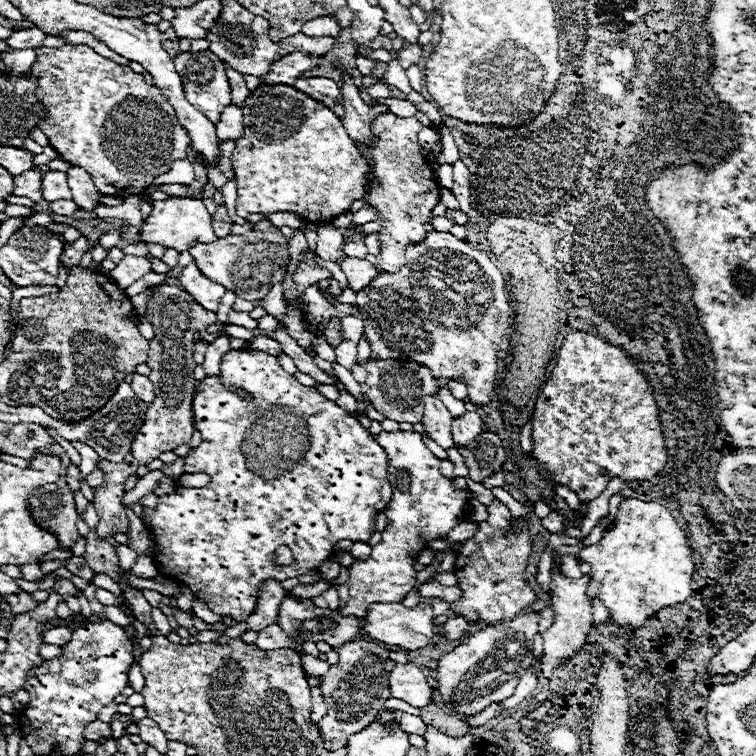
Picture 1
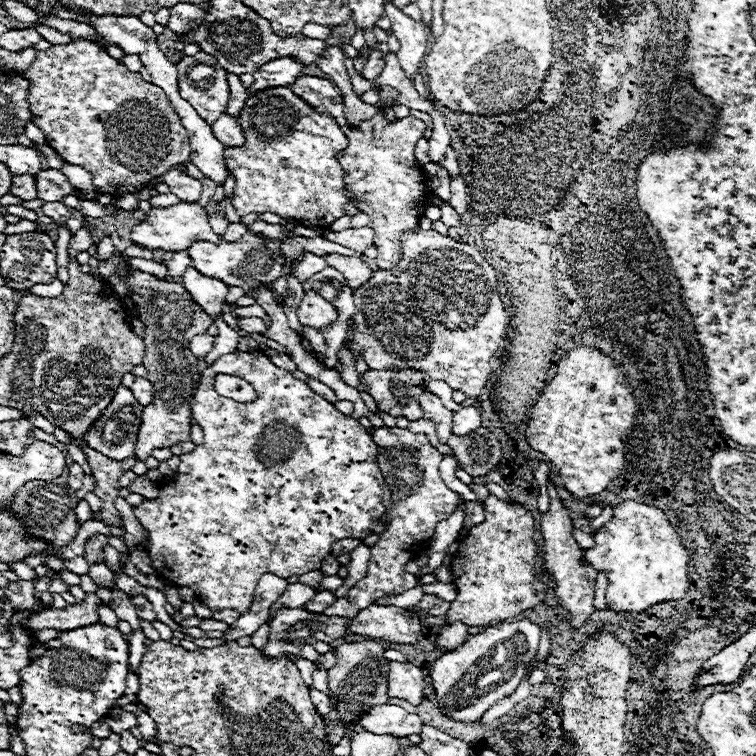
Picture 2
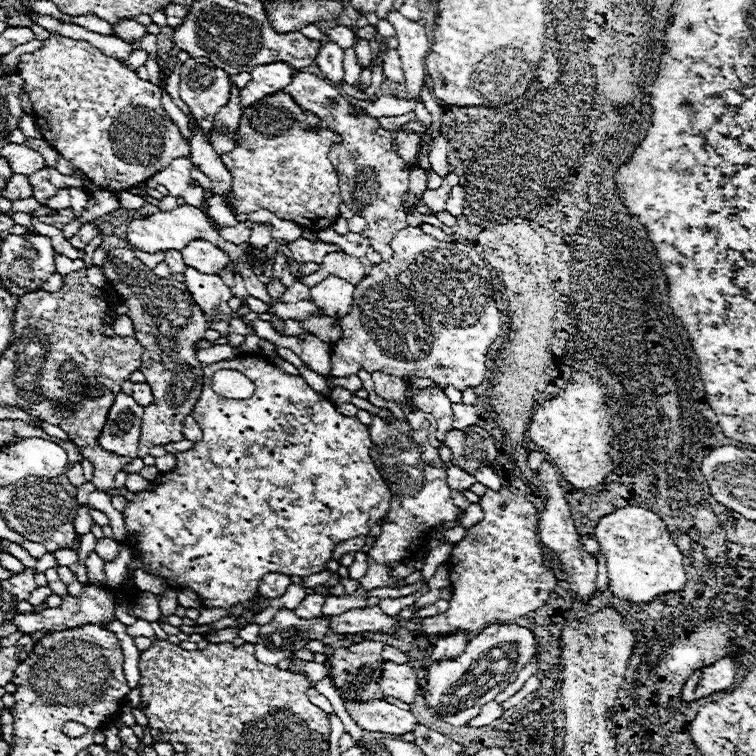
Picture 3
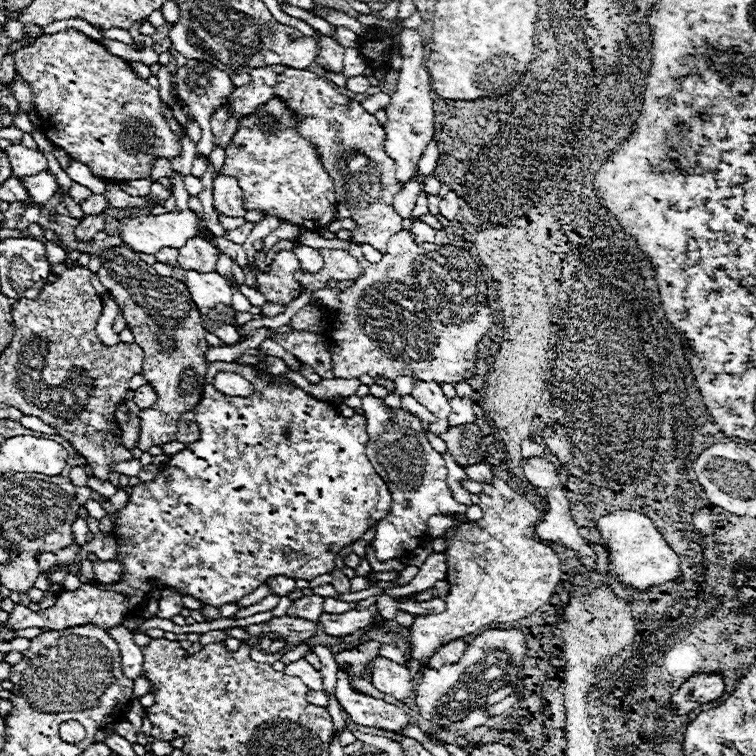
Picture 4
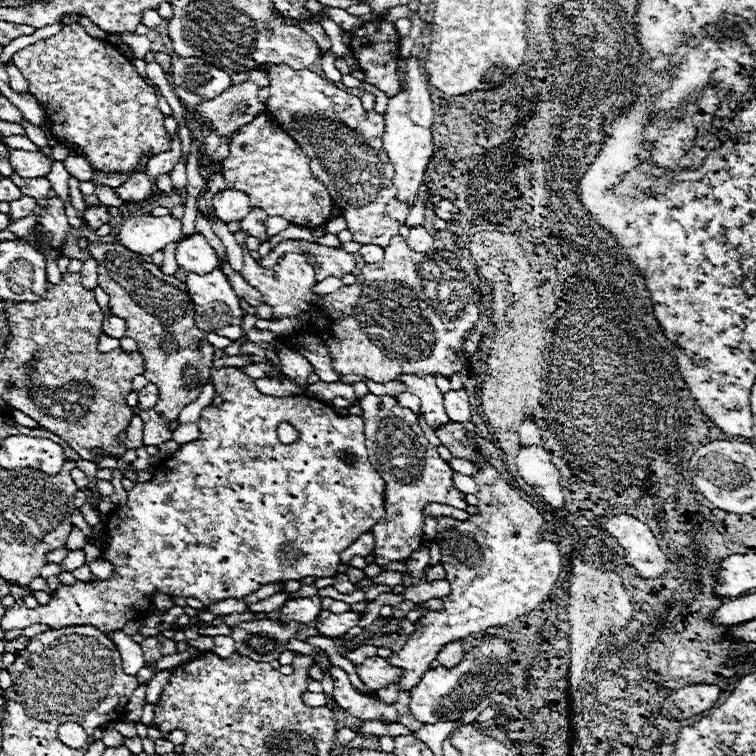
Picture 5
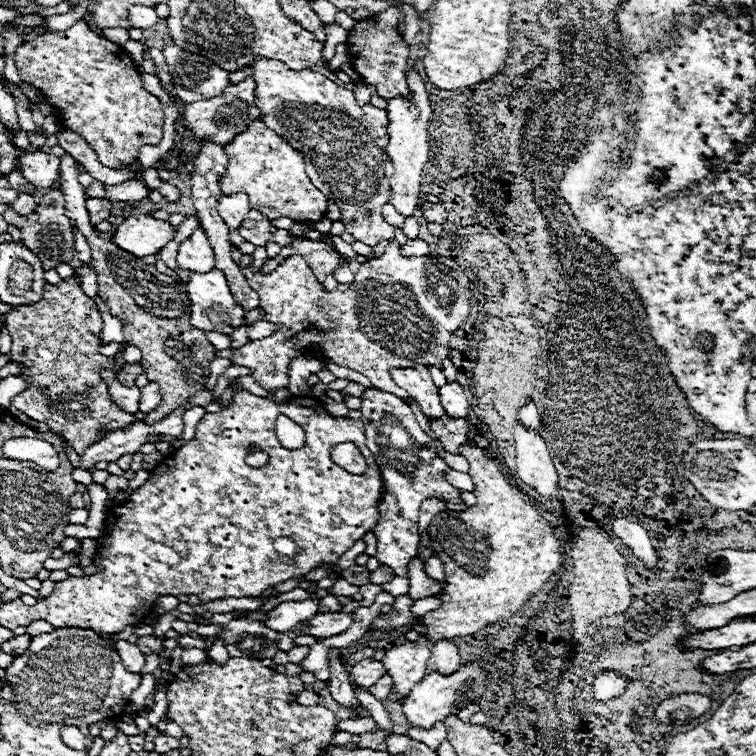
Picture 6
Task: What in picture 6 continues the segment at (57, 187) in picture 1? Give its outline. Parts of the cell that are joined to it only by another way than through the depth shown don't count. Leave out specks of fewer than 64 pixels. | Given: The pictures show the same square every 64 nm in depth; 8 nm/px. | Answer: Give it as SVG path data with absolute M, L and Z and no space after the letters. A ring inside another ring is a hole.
M12 170L10 174L6 174L4 178L6 178L6 180L8 180L8 182L18 190L18 192L32 192L32 190L36 190L34 186L26 184L26 180L22 178L22 174L20 174L20 172L16 172L16 170Z

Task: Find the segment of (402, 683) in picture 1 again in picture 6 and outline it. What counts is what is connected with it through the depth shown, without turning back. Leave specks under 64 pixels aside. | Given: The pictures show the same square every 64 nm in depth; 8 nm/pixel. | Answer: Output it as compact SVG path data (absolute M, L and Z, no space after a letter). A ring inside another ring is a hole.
M368 658L368 660L360 660L350 668L350 678L356 686L372 686L382 674L386 674L386 668L382 662Z

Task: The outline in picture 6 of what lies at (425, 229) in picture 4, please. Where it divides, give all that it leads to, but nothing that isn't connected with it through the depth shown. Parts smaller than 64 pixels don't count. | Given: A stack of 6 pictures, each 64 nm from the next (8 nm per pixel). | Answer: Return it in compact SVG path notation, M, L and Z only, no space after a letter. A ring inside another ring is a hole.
M420 238L408 240L408 242L402 246L400 254L406 256L406 258L412 258L412 256L426 256L426 254L428 254L428 244L422 242Z

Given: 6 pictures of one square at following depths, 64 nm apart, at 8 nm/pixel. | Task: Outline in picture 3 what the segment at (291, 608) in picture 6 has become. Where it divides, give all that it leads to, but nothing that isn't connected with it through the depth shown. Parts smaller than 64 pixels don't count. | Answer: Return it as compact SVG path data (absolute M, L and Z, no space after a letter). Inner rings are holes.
M310 594L310 596L306 596L306 598L300 602L300 606L294 608L294 614L296 614L296 616L302 616L302 618L306 618L306 620L310 620L310 618L320 618L320 616L324 616L324 614L322 614L324 602L326 602L326 596L322 596L322 594Z

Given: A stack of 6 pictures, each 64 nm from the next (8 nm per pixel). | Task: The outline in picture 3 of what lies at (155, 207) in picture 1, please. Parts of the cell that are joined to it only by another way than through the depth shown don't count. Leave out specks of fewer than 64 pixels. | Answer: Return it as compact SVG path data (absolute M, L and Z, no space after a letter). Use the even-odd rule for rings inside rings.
M184 204L184 206L178 206L178 208L170 210L170 212L156 212L156 214L152 214L152 216L132 220L132 222L128 224L128 230L126 230L126 240L128 240L128 244L130 244L132 248L136 248L136 250L150 252L150 254L162 252L162 250L182 250L182 248L186 248L186 244L190 244L190 240L198 240L198 238L212 242L214 246L222 248L222 252L228 252L230 260L238 266L238 270L240 270L242 276L246 278L246 290L248 290L252 296L262 298L264 304L268 304L268 306L272 304L272 298L268 296L264 284L252 274L250 264L246 262L248 258L244 256L244 250L242 250L240 246L232 244L232 242L226 242L226 240L206 222L206 216L204 216L204 212L202 212L200 208L194 208L194 206Z

